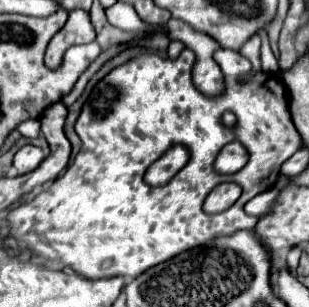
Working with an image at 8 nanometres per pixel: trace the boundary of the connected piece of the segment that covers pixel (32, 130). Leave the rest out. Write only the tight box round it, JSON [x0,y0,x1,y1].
[17,119,40,138]

